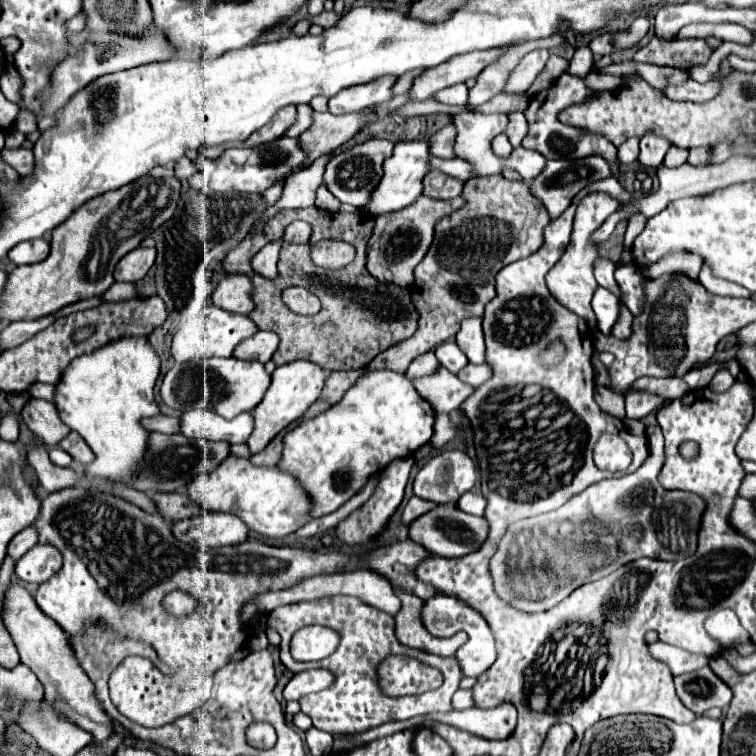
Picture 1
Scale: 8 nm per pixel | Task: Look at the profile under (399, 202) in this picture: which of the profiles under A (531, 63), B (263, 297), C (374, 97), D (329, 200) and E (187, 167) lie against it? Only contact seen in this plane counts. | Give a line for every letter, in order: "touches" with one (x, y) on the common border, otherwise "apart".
A: apart
B: touches (368, 212)
C: apart
D: apart
E: apart

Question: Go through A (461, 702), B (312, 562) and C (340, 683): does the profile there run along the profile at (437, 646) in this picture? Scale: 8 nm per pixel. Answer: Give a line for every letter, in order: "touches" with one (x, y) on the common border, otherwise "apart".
A: apart
B: touches (409, 593)
C: touches (415, 647)

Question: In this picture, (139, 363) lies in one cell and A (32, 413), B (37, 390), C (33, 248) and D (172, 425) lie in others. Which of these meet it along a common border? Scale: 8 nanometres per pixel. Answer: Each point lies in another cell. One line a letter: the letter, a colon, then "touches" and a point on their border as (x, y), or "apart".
A: touches (60, 416)
B: touches (53, 392)
C: apart
D: touches (147, 416)

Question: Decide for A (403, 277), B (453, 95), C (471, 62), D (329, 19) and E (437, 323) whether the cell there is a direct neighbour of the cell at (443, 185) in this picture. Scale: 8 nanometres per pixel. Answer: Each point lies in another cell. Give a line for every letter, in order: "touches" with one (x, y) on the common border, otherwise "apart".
A: touches (438, 198)
B: apart
C: apart
D: apart
E: touches (462, 188)

